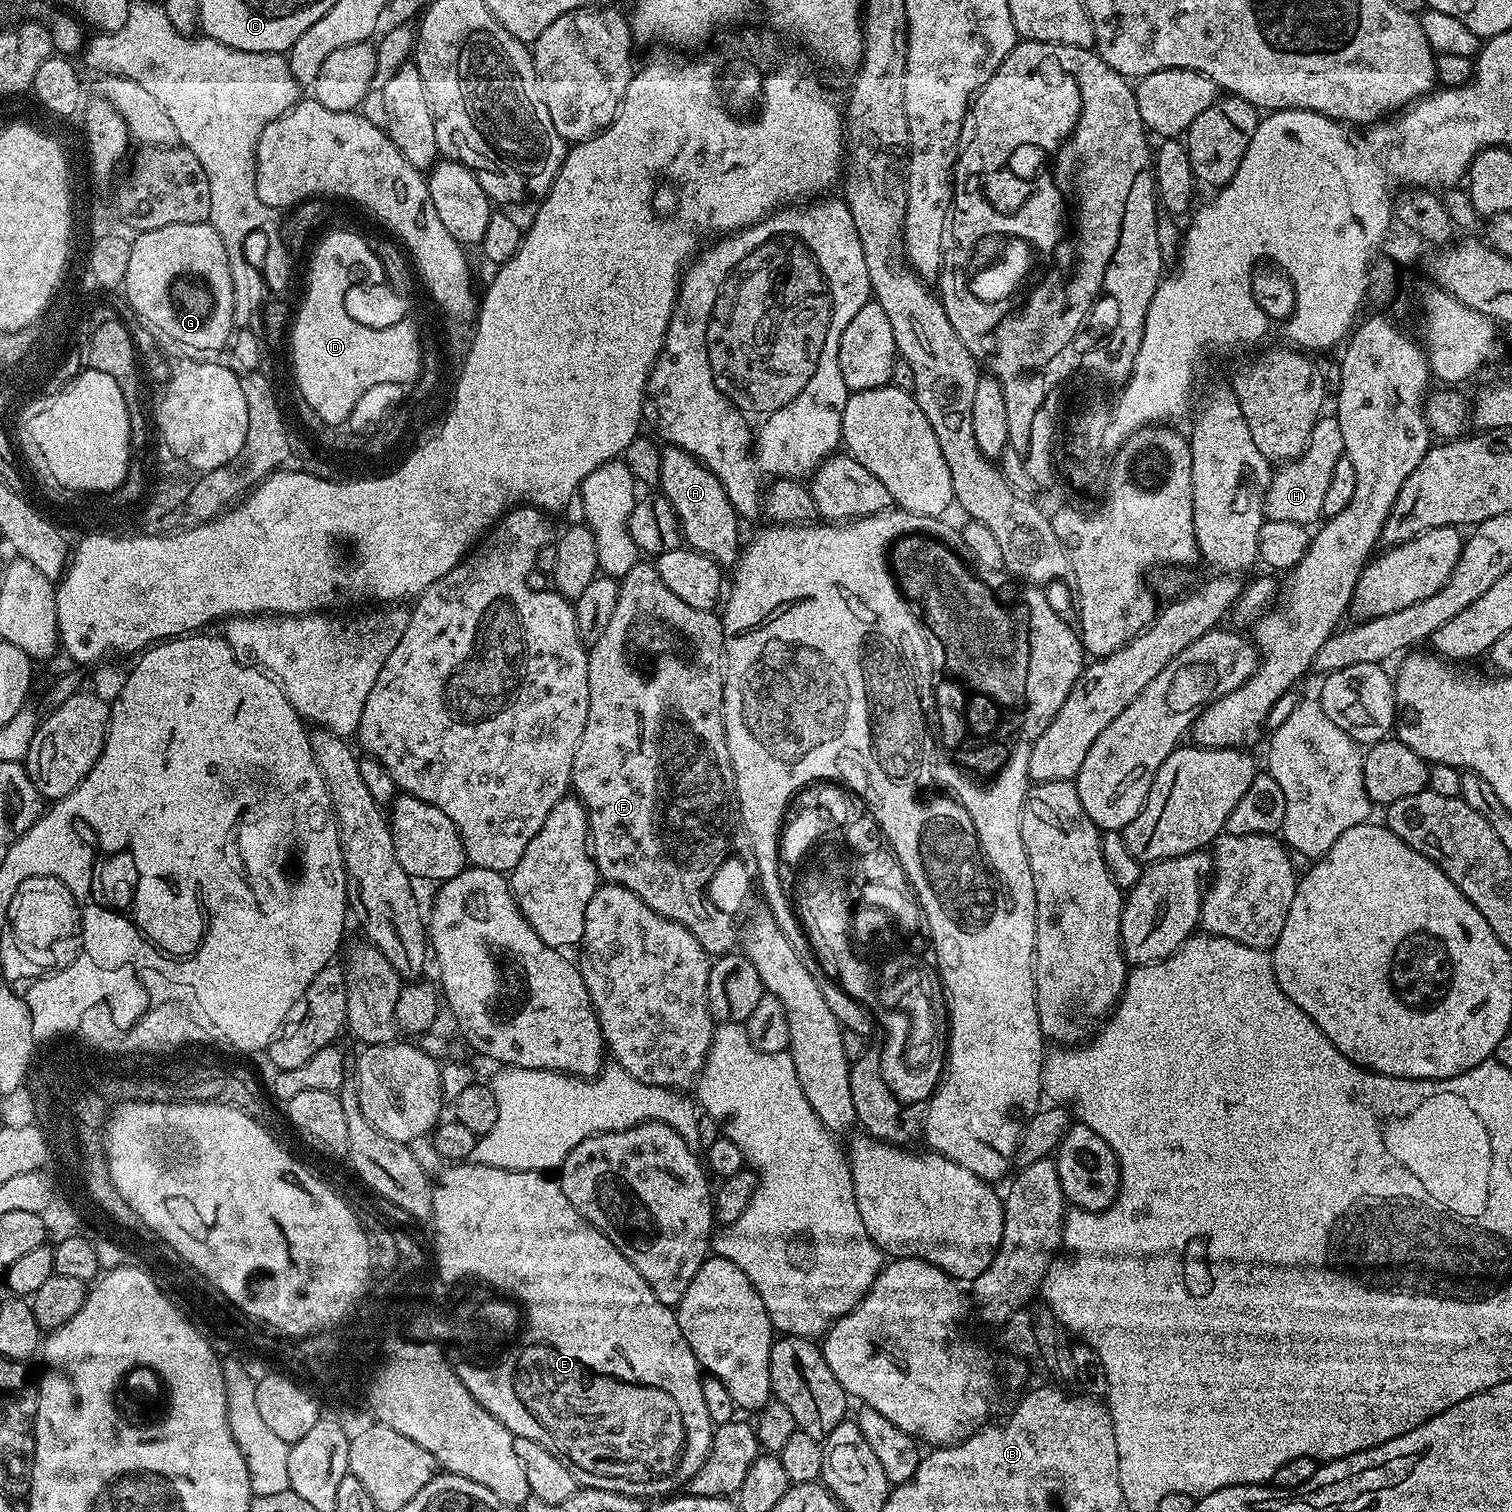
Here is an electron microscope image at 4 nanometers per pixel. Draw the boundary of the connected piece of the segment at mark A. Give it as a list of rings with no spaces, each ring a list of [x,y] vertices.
[[[664,446],[660,448],[659,491],[674,506],[674,514],[680,523],[683,543],[694,551],[708,555],[721,566],[735,565],[741,551],[741,517],[736,515],[734,506],[718,478],[698,458],[686,450]]]

